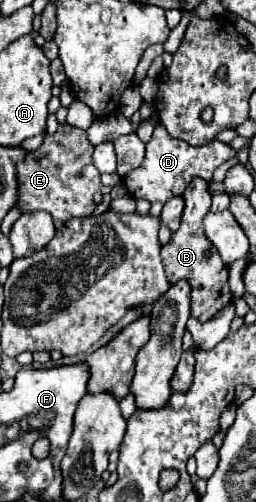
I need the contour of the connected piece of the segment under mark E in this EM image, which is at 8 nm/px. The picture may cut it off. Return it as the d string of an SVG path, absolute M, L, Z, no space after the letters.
M58 124L54 134L46 134L40 150L30 152L26 160L16 164L18 176L18 200L16 206L22 214L48 212L54 220L68 222L72 218L84 218L94 212L94 194L111 192L112 188L100 182L100 172L92 164L94 146L90 144L86 130L70 124Z

